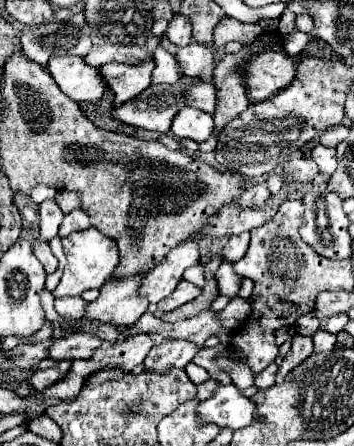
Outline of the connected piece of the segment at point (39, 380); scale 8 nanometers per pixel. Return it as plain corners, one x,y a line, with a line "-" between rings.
60,361
56,367
52,367
52,369
44,369
44,371
34,371
34,373
30,373
26,379
32,383
32,387
36,389
36,391
44,391
44,389
48,389
52,383
58,383
60,379
64,379
64,375
70,371
70,367
72,367
72,363
68,363
68,361

